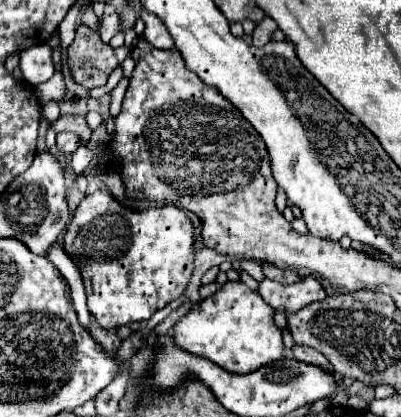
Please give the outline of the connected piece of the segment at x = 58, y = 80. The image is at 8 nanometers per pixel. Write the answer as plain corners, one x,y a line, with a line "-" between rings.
56,71
49,81
37,85
35,90
42,106
51,100
57,103
61,102
64,99
66,91
63,74
60,71

